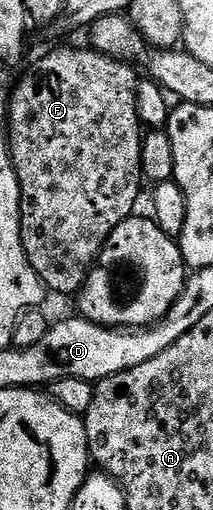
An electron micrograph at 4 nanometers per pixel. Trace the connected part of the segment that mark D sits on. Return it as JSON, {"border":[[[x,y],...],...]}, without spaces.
{"border":[[[178,299],[162,319],[139,328],[110,328],[74,316],[67,322],[50,325],[42,341],[34,346],[19,348],[21,382],[25,387],[41,388],[63,378],[83,378],[93,384],[150,361],[182,336],[181,301]]]}

